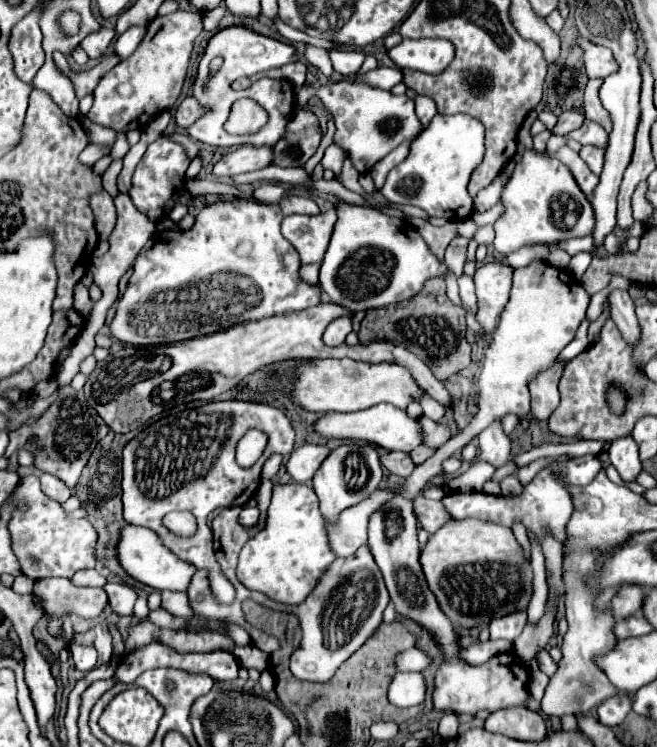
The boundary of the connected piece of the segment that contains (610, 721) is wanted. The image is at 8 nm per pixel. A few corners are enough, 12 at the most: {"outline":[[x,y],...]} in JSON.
{"outline":[[613,697],[599,705],[597,717],[615,727],[631,711],[631,699]]}

